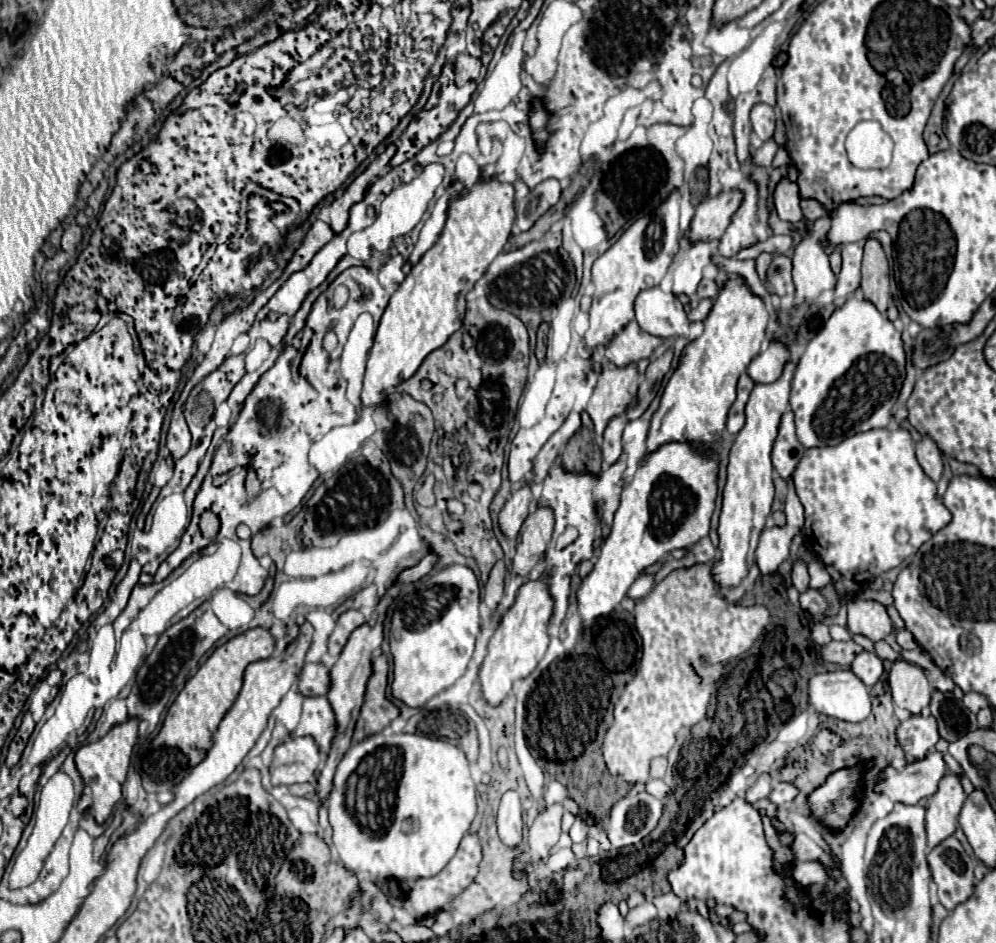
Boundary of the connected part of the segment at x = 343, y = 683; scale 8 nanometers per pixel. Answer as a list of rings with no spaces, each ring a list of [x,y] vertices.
[[[429,551],[417,565],[409,567],[409,569],[403,569],[399,573],[399,577],[395,579],[395,583],[387,589],[387,593],[381,597],[379,605],[375,607],[375,611],[371,613],[371,617],[359,625],[359,629],[355,629],[355,633],[351,633],[347,645],[343,647],[343,653],[339,655],[337,663],[329,669],[329,677],[331,677],[331,685],[329,685],[329,693],[327,693],[327,699],[333,707],[333,713],[335,713],[335,721],[337,721],[337,733],[335,733],[335,741],[331,741],[331,753],[327,755],[325,759],[325,765],[319,773],[319,779],[317,779],[317,797],[321,803],[327,801],[329,793],[331,793],[331,785],[333,785],[333,775],[335,775],[335,767],[337,763],[343,759],[343,755],[347,753],[347,749],[351,747],[351,737],[353,737],[353,727],[355,727],[355,721],[359,717],[359,711],[361,711],[361,705],[363,705],[363,697],[365,697],[365,685],[367,685],[367,679],[371,675],[371,657],[373,657],[373,651],[381,647],[381,641],[383,641],[383,621],[385,621],[385,615],[387,615],[387,609],[389,605],[393,603],[393,599],[399,595],[401,587],[403,585],[409,585],[409,583],[415,583],[419,581],[421,577],[425,577],[433,567],[435,563],[439,561],[439,555]]]

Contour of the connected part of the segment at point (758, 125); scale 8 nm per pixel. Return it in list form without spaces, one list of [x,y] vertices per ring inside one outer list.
[[[757,103],[751,109],[751,123],[753,123],[753,131],[757,133],[757,137],[761,141],[767,141],[773,137],[775,131],[775,113],[773,107],[767,103]]]

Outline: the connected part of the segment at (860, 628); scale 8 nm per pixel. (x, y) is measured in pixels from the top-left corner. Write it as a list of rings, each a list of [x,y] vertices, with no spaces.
[[[853,599],[847,603],[847,627],[853,635],[863,635],[873,643],[885,639],[893,631],[885,607],[877,601],[865,599]]]

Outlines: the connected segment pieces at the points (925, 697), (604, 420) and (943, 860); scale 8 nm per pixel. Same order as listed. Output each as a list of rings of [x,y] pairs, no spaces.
[[[903,659],[893,661],[893,667],[889,671],[889,691],[893,703],[913,715],[919,715],[929,707],[929,681],[925,673],[913,663],[907,663]]]
[[[603,363],[595,391],[587,403],[587,413],[595,423],[597,435],[603,433],[611,417],[625,413],[625,409],[637,395],[639,379],[641,377],[637,363],[625,365],[623,369],[611,363]]]
[[[955,835],[943,839],[927,855],[931,877],[937,885],[937,897],[947,911],[953,911],[959,903],[967,901],[973,893],[975,877],[973,869],[977,859],[971,859]]]

